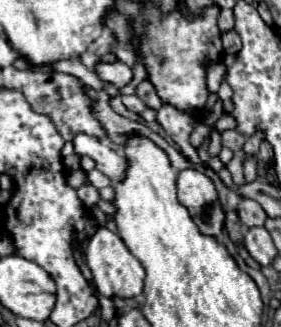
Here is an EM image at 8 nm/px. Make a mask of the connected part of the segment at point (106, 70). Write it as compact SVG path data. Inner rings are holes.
M99 60L95 72L99 74L99 78L103 82L109 82L109 84L113 84L117 88L123 88L125 84L129 84L131 74L133 74L131 68L125 66L123 62L103 62L103 60Z

